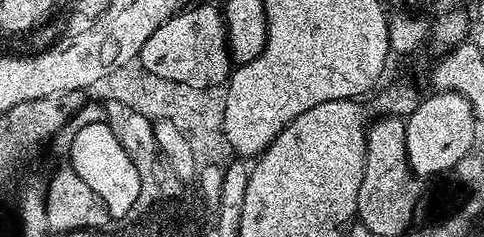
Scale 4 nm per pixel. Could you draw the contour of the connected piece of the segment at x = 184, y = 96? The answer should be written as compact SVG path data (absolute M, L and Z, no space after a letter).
M139 65L116 67L116 75L102 77L102 81L94 81L91 94L100 101L120 101L149 121L165 119L170 121L182 133L186 133L190 141L190 149L196 154L197 164L220 163L220 154L226 151L224 137L224 118L226 117L227 86L195 87L182 85L174 81L166 81Z

